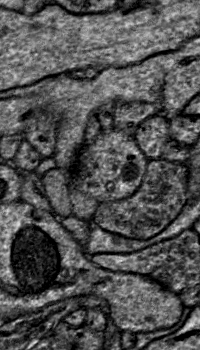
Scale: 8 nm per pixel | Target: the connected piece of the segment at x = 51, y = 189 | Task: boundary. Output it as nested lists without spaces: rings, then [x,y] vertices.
[[[59,168],[48,170],[40,177],[52,212],[59,218],[72,215],[69,199],[69,177]]]

